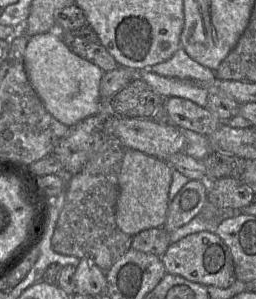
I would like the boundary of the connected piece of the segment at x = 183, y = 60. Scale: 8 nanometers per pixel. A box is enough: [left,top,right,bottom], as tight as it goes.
[146,47,216,81]

